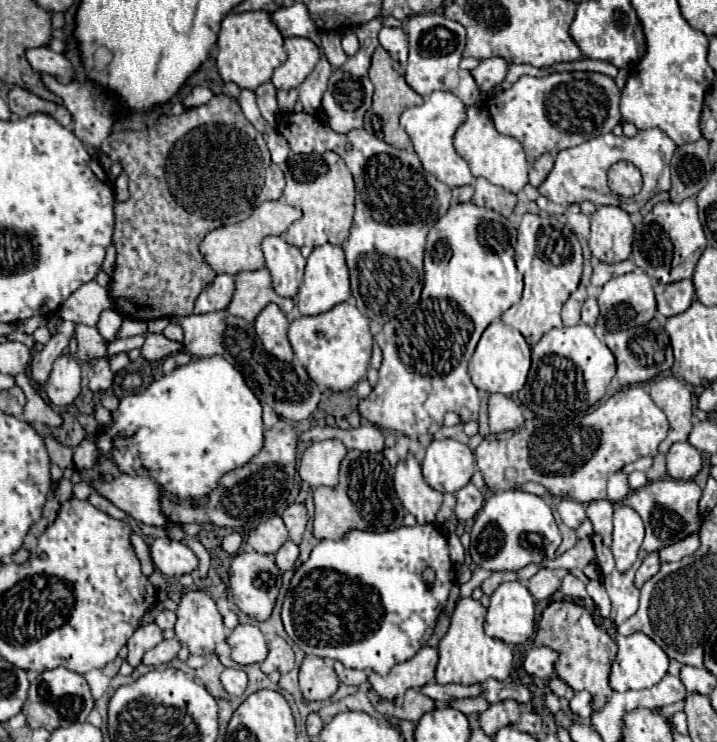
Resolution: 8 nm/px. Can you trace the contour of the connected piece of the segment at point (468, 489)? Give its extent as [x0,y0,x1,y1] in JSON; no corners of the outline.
[455,483,483,521]

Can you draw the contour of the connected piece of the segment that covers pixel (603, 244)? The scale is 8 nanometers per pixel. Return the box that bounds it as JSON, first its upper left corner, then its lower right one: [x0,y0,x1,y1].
[589,207,633,263]

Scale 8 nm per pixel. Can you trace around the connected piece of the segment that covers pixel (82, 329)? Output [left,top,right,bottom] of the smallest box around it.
[75,323,107,361]

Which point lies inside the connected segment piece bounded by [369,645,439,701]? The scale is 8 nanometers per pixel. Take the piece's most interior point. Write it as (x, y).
(419, 670)

